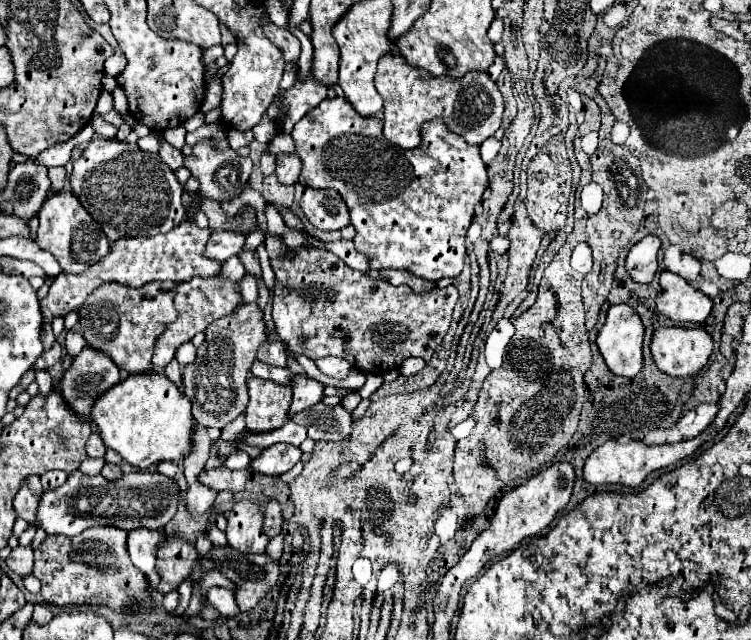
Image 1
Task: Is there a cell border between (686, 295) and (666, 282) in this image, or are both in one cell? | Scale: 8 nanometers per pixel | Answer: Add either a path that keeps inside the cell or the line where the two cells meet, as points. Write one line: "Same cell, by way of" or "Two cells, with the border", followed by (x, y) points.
Same cell, by way of (674, 293)

